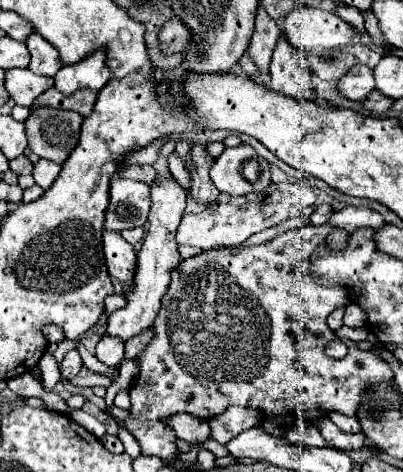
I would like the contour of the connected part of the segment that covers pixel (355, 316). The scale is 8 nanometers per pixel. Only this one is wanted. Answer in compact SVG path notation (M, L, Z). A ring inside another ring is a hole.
M349 303L345 307L345 325L349 325L349 327L365 327L367 325L367 315L361 311L359 305Z

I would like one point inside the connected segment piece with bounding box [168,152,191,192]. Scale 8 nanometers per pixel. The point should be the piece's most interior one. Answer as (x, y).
(176, 167)

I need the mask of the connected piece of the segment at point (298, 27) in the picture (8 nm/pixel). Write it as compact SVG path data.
M297 7L291 11L285 17L281 29L285 37L301 51L317 47L345 47L357 33L355 27L341 17L313 7Z

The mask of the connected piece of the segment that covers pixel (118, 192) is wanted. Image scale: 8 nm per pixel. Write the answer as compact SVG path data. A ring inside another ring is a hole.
M115 177L111 181L109 209L105 215L105 231L123 231L133 227L143 227L147 221L151 195L149 185Z

